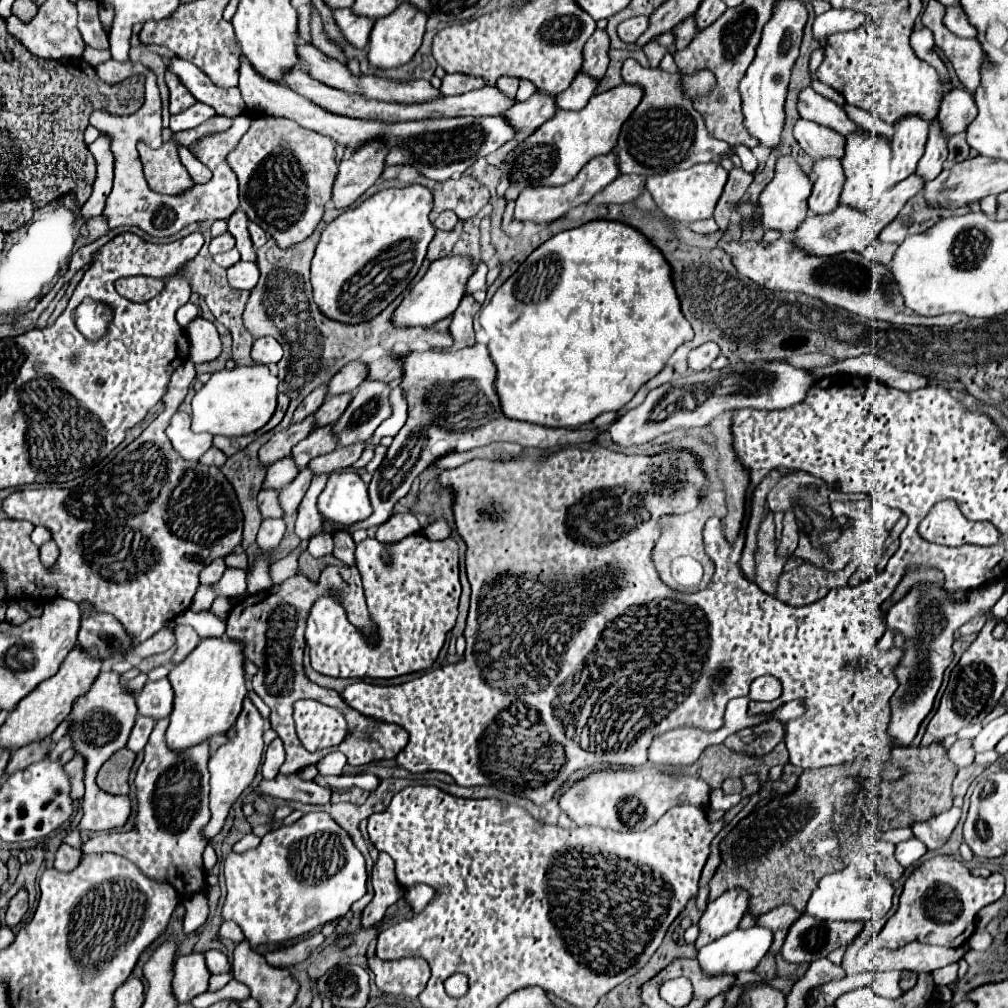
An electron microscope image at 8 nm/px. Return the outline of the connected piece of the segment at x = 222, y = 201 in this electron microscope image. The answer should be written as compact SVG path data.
M107 60L103 64L99 64L97 74L103 82L123 82L131 76L143 76L145 78L145 102L143 106L129 116L117 116L117 114L107 114L107 110L95 110L95 114L91 114L91 124L105 134L111 134L111 150L115 154L115 180L113 180L113 190L105 202L105 210L103 216L109 222L109 228L117 228L117 226L137 226L143 232L151 234L151 236L171 236L175 232L179 232L181 228L193 224L193 222L203 222L203 220L219 220L219 218L229 218L237 206L239 206L239 194L237 194L237 178L231 172L231 168L225 162L227 150L231 152L235 148L235 144L239 142L239 138L247 132L249 128L249 116L247 114L239 114L233 118L231 128L227 128L223 134L211 134L211 136L203 136L199 140L195 140L195 146L189 146L191 154L201 160L211 172L213 178L207 184L195 184L191 190L185 190L183 194L177 196L167 196L167 194L159 194L153 192L145 178L143 178L143 170L141 170L141 160L139 160L139 152L137 152L137 144L143 142L151 148L159 148L163 144L162 133L162 102L159 98L159 88L155 82L155 74L145 68L139 62L115 62L115 60Z

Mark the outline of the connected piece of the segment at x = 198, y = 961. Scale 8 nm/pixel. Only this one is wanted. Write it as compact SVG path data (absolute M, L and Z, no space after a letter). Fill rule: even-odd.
M187 954L179 956L173 964L173 994L179 1004L191 1002L197 994L203 994L207 990L209 982L209 970L205 966L205 956L203 954Z

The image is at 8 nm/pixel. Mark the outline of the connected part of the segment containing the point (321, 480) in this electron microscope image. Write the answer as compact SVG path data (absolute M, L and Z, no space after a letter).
M327 474L323 476L315 476L309 490L305 492L305 498L299 506L299 514L297 514L297 524L295 524L295 534L301 538L301 540L309 540L313 534L317 534L323 526L321 518L319 518L319 512L317 512L317 498L323 490L327 482Z

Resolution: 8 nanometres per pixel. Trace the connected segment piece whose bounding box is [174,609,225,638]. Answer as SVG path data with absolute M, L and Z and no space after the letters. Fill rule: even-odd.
M188 609L183 614L174 618L175 622L189 622L199 638L213 638L213 636L223 636L225 634L225 622L221 622L215 614L211 612L193 612Z

